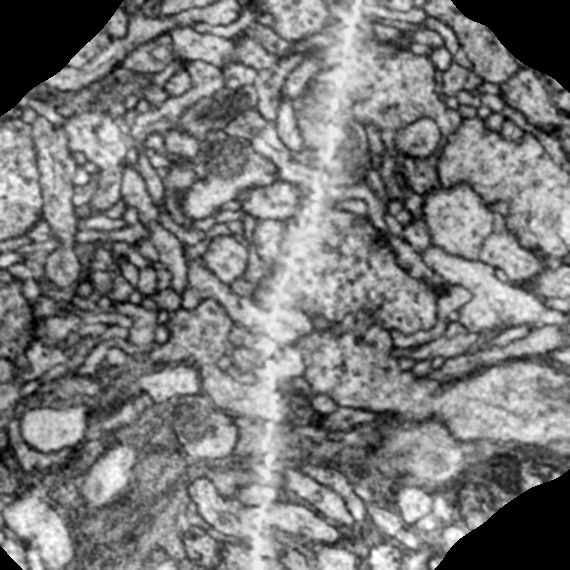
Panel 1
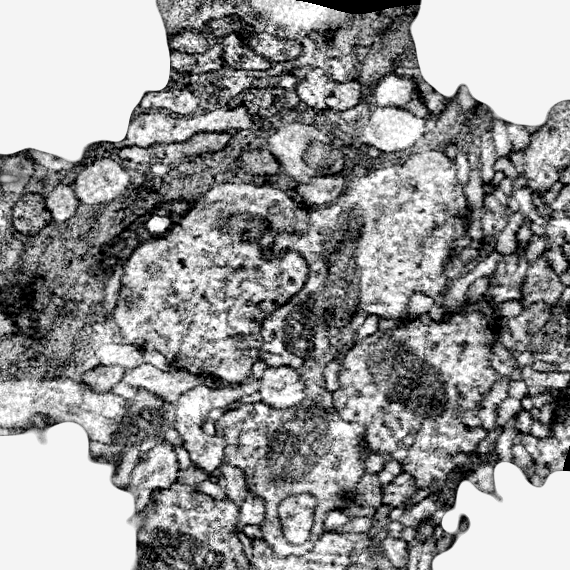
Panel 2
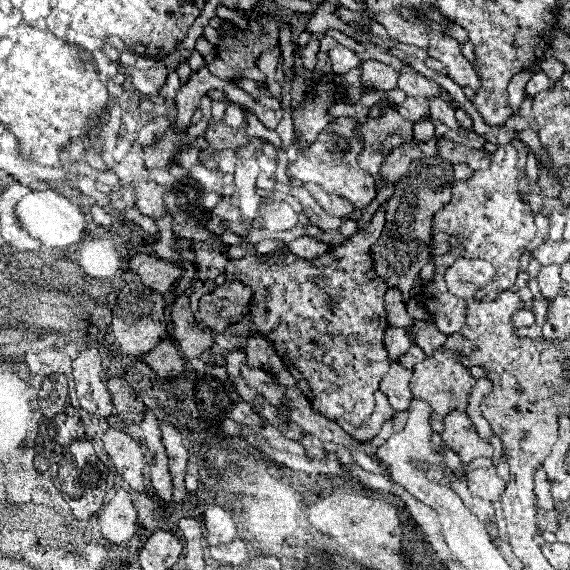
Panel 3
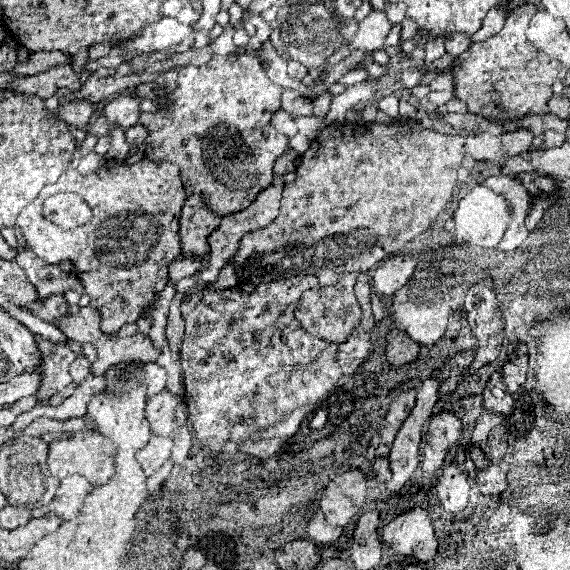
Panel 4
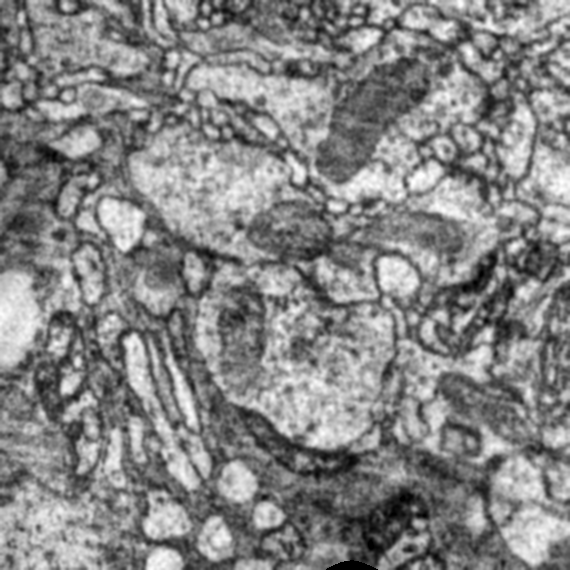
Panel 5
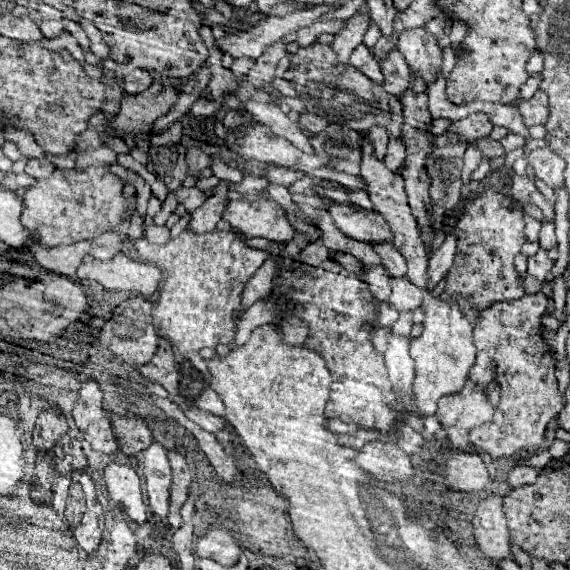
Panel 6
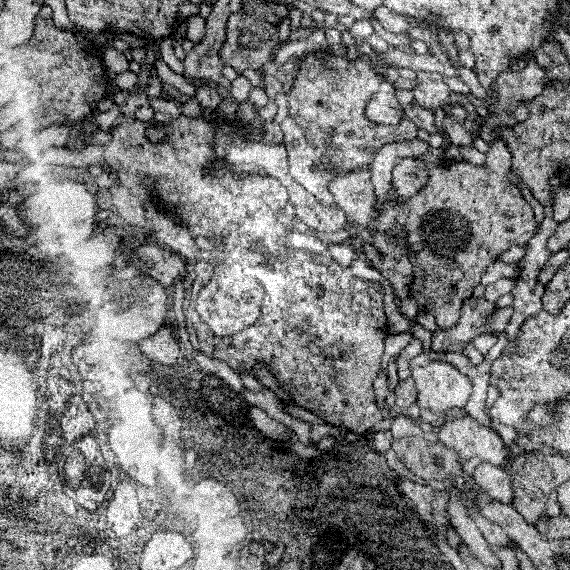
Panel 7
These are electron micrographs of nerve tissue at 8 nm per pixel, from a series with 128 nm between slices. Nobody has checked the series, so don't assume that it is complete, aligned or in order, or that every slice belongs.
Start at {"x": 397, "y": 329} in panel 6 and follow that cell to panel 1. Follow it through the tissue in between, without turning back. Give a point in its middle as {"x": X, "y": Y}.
{"x": 415, "y": 233}

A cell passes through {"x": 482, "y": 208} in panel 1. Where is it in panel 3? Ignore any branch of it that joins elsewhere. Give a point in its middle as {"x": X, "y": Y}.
{"x": 441, "y": 380}

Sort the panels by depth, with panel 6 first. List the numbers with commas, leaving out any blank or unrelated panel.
6, 1, 3, 7, 4, 2, 5

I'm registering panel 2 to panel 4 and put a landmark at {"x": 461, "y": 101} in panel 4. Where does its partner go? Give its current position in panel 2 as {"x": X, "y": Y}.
{"x": 506, "y": 157}

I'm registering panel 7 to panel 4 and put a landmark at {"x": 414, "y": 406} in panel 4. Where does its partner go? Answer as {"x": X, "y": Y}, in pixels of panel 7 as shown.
{"x": 148, "y": 398}

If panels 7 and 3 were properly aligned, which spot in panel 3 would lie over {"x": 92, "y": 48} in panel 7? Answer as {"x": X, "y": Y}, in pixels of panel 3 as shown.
{"x": 97, "y": 57}

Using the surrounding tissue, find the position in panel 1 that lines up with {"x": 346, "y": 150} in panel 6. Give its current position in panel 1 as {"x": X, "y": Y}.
{"x": 234, "y": 156}

